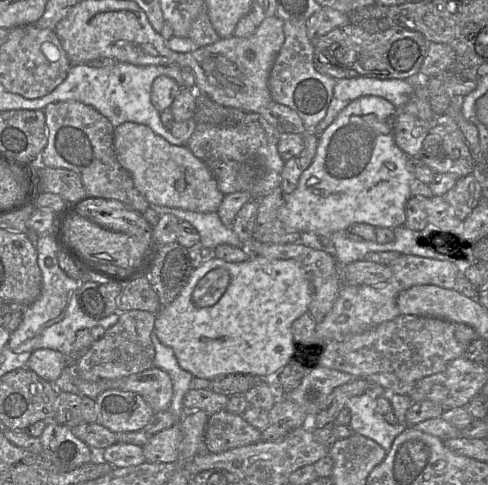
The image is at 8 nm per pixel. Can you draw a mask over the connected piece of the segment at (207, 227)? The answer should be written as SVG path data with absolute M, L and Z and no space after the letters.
M150 204L150 207L159 215L172 214L180 221L187 221L192 224L200 235L200 244L209 250L214 250L220 244L228 244L238 248L243 248L232 227L225 226L217 212L193 212L180 208L171 208Z

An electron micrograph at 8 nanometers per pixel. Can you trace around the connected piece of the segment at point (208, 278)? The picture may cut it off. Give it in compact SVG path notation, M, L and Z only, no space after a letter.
M251 255L251 258L247 261L230 263L213 256L205 260L199 267L194 268L178 296L170 304L162 307L156 315L154 333L162 344L172 348L180 367L191 373L194 377L212 381L218 376L228 374L251 374L261 379L273 379L298 354L298 345L300 344L296 344L293 339L292 324L296 319L308 312L311 299L312 287L310 275L296 260L274 260Z

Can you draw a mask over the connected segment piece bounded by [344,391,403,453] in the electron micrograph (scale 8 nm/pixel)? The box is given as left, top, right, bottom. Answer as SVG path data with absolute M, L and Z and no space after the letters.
M368 391L347 400L344 406L350 411L350 426L355 432L377 442L386 453L402 430L399 424L390 424L376 413L376 395Z

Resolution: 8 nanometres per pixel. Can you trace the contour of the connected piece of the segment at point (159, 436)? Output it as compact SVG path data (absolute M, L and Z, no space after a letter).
M178 423L153 435L143 446L146 462L170 463L177 461L181 442L182 433Z

